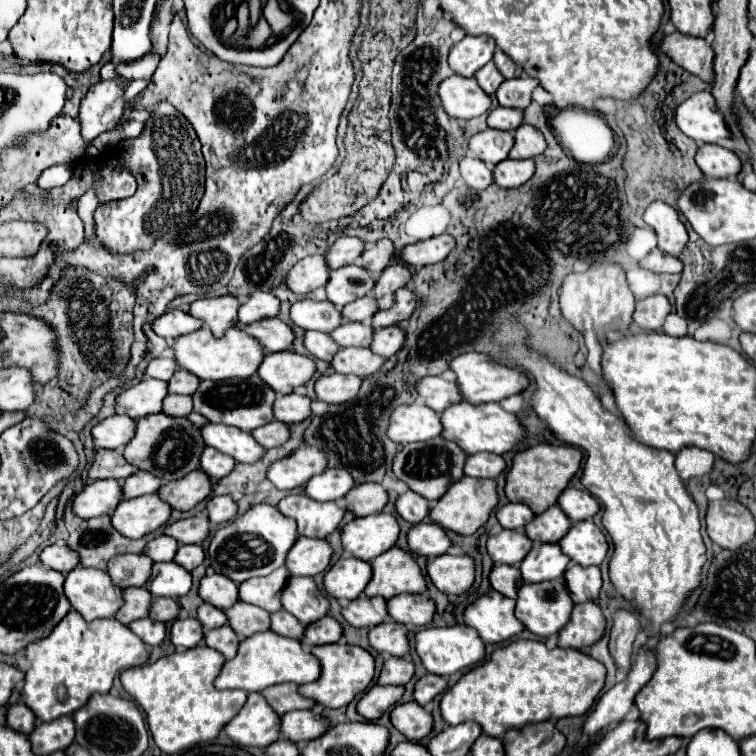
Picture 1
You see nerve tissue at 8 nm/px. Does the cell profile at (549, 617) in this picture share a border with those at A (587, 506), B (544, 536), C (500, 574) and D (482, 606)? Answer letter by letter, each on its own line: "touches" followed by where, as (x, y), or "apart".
A: apart
B: apart
C: touches (518, 590)
D: touches (516, 615)

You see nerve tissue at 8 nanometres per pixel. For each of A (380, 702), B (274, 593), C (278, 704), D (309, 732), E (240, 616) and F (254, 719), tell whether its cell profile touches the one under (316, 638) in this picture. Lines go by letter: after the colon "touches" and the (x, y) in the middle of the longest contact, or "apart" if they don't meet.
A: apart
B: apart
C: apart
D: apart
E: apart
F: apart

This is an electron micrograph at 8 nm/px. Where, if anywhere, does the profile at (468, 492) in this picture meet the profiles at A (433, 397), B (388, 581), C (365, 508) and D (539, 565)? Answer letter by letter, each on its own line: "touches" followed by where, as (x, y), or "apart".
A: apart
B: apart
C: apart
D: apart

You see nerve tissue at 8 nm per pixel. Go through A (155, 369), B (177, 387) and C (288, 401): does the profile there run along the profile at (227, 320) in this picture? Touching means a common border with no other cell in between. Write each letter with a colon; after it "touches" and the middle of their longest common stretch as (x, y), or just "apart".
A: apart
B: apart
C: apart

